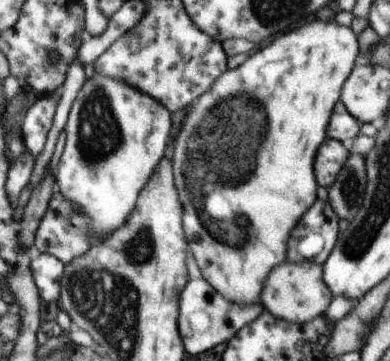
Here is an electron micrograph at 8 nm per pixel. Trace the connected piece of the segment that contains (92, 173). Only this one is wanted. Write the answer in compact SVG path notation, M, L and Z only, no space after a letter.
M92 64L86 66L86 76L88 80L80 88L70 108L65 127L66 144L56 166L54 178L62 198L72 202L78 208L78 212L90 218L88 222L90 234L107 239L130 218L138 196L150 182L152 174L156 172L160 160L166 154L170 138L173 137L174 124L171 113L160 102L128 86L124 80L102 76L94 72Z

